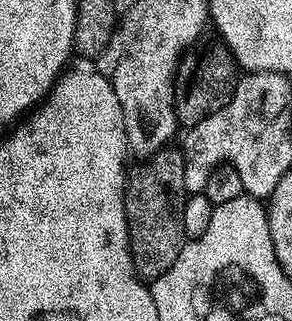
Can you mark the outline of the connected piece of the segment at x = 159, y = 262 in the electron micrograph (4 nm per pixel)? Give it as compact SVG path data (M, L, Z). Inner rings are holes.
M166 146L158 152L153 152L144 157L140 162L128 169L125 177L125 217L127 218L127 230L129 231L129 253L133 259L133 265L138 276L146 282L152 282L167 274L179 258L179 250L187 243L187 237L183 230L183 210L187 193L183 182L183 170L185 169L185 153L180 147Z

